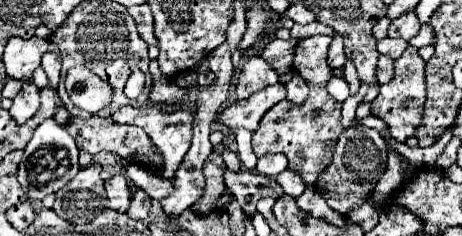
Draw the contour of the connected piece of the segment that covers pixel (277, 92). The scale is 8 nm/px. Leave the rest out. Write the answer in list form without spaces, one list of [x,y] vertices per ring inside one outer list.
[[[281,83],[265,87],[261,91],[257,91],[251,99],[245,101],[237,101],[233,105],[229,105],[223,113],[217,113],[217,121],[221,125],[225,125],[227,129],[239,129],[245,127],[249,131],[257,131],[261,117],[279,101],[283,101],[287,95],[285,87]]]

